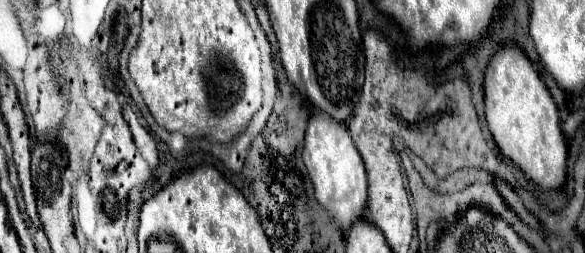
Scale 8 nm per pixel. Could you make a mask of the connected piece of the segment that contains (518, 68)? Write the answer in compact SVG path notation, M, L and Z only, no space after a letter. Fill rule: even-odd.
M514 44L500 46L486 76L486 120L500 152L510 158L542 190L558 190L566 180L568 146L560 128L558 108L528 56Z

